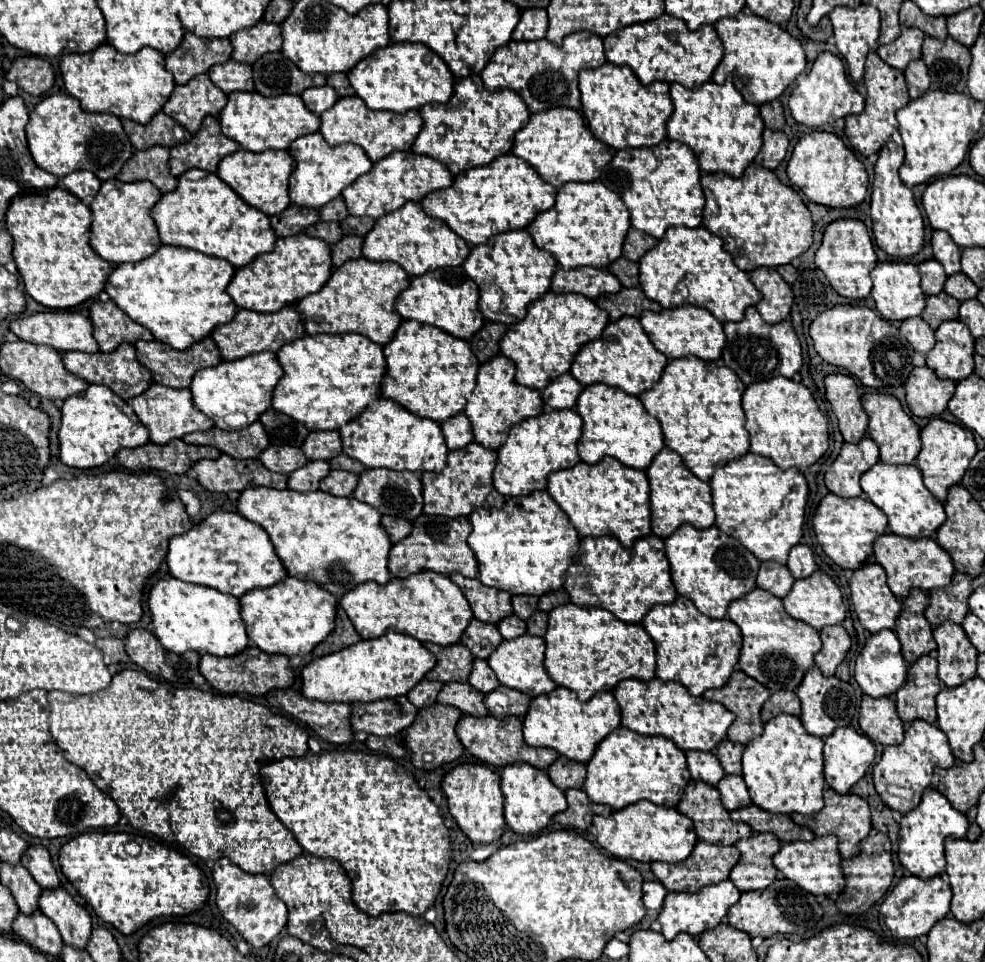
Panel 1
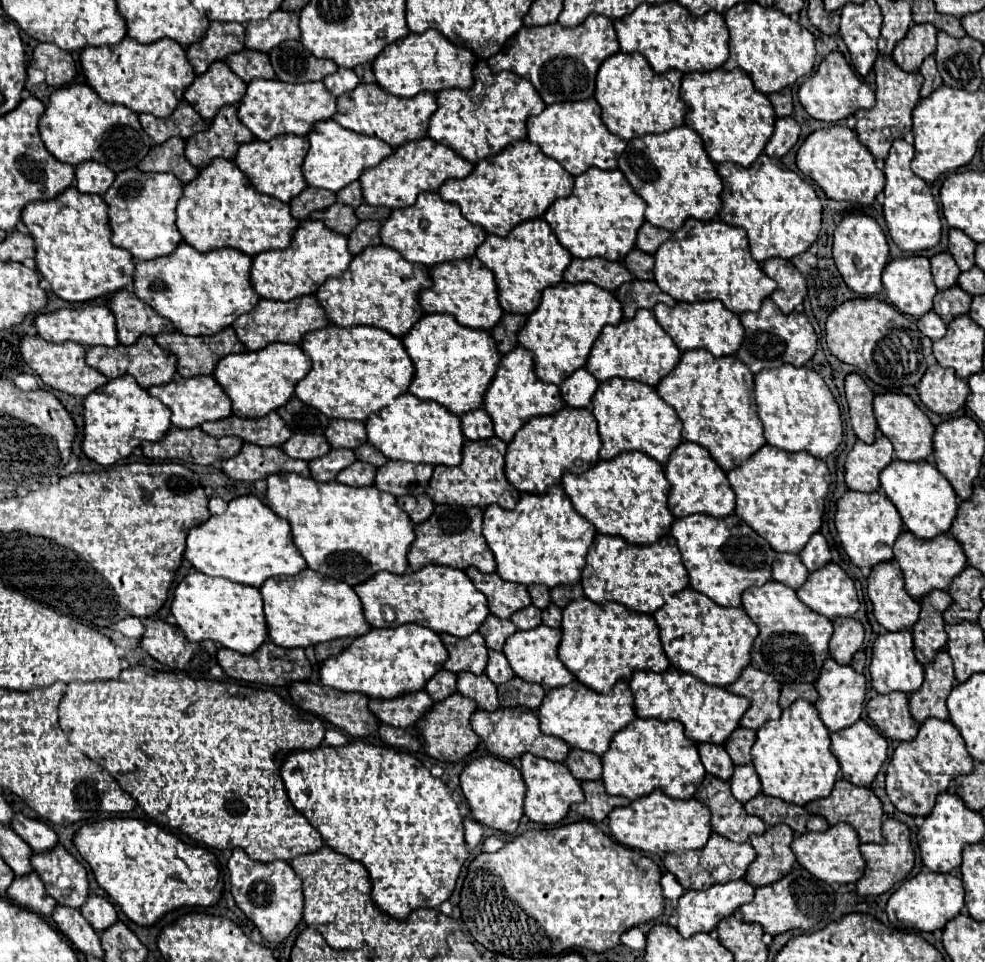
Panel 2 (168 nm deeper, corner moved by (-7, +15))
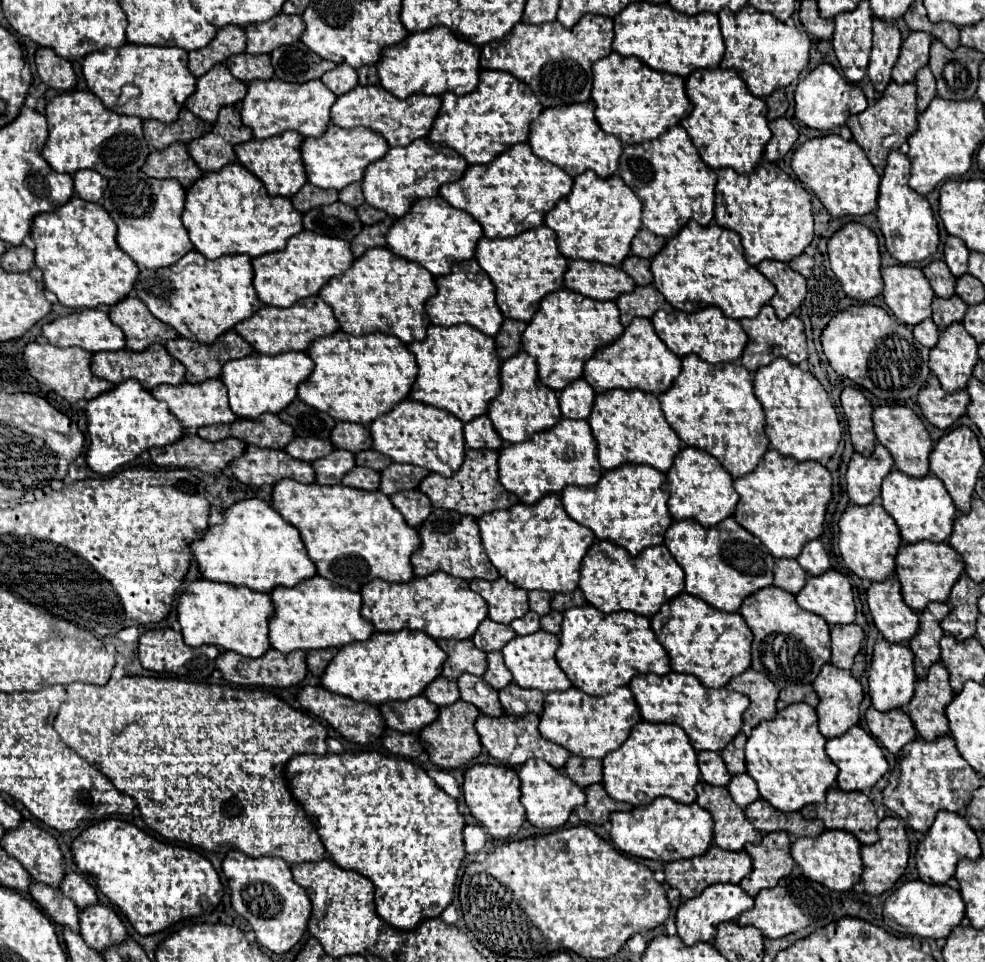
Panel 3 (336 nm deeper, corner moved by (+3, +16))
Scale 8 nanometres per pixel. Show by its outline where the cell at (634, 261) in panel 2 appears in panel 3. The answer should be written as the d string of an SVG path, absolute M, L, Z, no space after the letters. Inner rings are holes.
M628 256L628 260L624 260L624 264L622 264L622 270L628 272L638 286L652 284L650 260L644 260L644 258L638 258L638 256Z

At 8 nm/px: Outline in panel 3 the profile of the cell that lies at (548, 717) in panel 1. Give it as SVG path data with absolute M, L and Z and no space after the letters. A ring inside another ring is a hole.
M622 686L608 696L588 696L580 692L580 688L570 688L564 692L550 692L544 702L544 712L540 716L540 734L568 748L572 754L582 758L598 758L602 760L608 752L622 746L628 738L628 732L634 724L642 720L636 700L630 688Z

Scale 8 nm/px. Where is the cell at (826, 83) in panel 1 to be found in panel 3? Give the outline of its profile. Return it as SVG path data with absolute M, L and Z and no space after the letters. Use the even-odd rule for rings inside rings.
M820 64L816 70L812 70L798 84L794 100L796 100L796 118L802 120L808 128L820 132L832 132L844 126L852 114L860 114L868 106L864 92L856 84L844 80L830 64Z

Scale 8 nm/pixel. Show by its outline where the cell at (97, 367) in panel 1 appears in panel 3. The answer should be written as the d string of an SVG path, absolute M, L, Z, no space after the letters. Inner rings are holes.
M154 344L144 352L132 352L132 350L118 350L118 352L100 352L94 354L92 360L92 372L112 384L120 384L124 380L138 380L146 390L152 390L160 384L172 384L178 386L184 382L184 372L186 368L168 354L168 350L162 344Z

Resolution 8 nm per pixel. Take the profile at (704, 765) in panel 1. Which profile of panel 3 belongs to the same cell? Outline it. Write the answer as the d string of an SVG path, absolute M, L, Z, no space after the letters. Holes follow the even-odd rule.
M700 752L698 754L698 764L700 764L700 772L704 782L712 784L712 786L726 786L730 782L730 774L726 770L726 764L722 760L720 754L714 752Z

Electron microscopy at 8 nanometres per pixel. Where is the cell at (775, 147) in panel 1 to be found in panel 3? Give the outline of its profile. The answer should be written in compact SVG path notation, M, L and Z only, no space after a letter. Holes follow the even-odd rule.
M786 118L772 120L770 122L770 130L772 130L772 140L766 146L764 156L770 162L776 162L776 160L784 158L790 152L790 148L798 140L798 132L796 132L796 128Z

